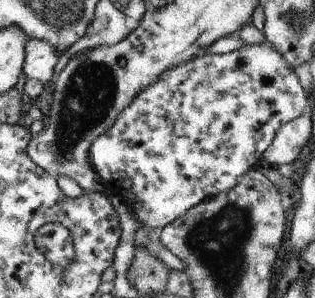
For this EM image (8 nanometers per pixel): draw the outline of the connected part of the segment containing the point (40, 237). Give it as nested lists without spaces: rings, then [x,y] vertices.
[[[61,223],[41,225],[34,233],[34,245],[55,266],[65,268],[74,255],[70,232]]]

